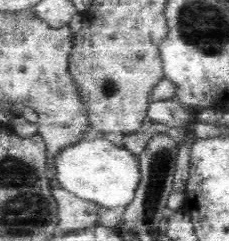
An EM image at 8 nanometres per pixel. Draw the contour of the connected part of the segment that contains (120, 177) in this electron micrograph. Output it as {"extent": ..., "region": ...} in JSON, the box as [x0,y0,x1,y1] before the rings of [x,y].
{"extent":[53,137,141,210],"region":[[[95,137],[94,140],[73,142],[63,146],[54,154],[53,176],[55,182],[66,192],[100,207],[123,210],[135,198],[138,183],[141,180],[137,155],[125,146],[115,145],[105,138]]]}

